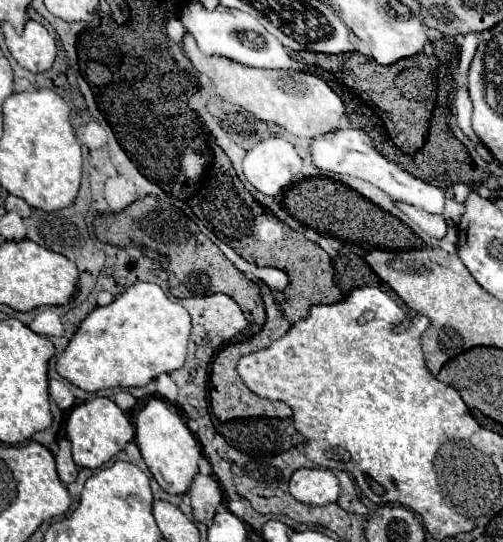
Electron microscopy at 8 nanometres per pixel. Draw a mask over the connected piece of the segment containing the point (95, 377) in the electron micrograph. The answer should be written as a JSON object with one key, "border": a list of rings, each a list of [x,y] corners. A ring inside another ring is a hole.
{"border":[[[135,283],[111,305],[95,307],[79,325],[57,361],[57,373],[83,391],[109,387],[145,387],[161,373],[183,367],[187,357],[191,319],[155,283]]]}

